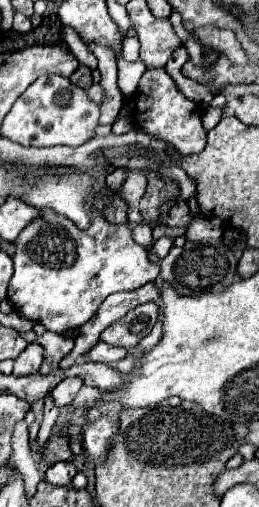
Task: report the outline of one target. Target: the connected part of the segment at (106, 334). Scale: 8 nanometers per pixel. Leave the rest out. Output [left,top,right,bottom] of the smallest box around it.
[100,302,158,348]

